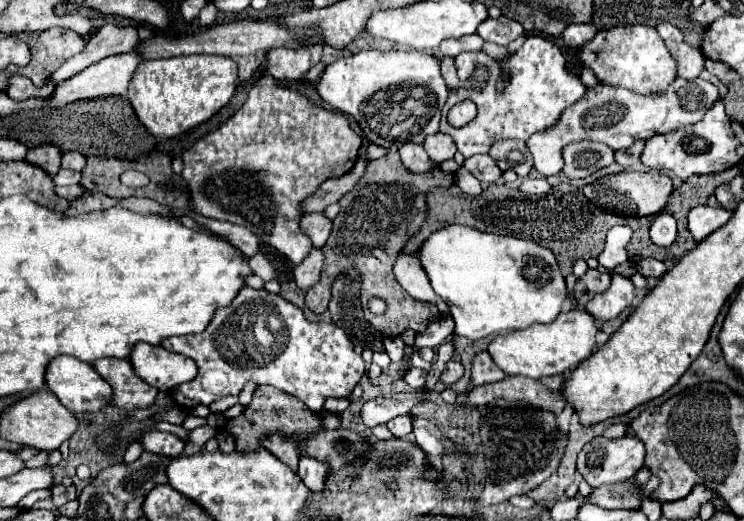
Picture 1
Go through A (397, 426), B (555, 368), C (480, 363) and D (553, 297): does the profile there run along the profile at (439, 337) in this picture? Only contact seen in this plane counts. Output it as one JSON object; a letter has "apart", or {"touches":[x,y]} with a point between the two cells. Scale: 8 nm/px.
{"A":"apart","B":"apart","C":"apart","D":{"touches":[452,323]}}

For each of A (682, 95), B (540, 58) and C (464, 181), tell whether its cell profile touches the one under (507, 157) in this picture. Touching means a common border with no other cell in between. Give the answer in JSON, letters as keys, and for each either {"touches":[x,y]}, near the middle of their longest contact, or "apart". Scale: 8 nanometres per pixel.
{"A":{"touches":[530,153]},"B":{"touches":[505,138]},"C":"apart"}

